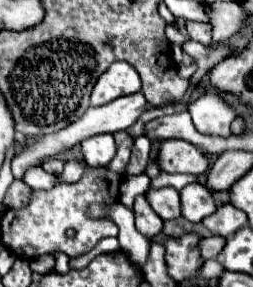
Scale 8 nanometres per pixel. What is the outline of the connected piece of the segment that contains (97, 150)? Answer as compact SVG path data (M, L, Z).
M99 135L99 137L89 137L81 145L83 157L91 167L105 167L111 163L115 157L115 141L113 135Z

